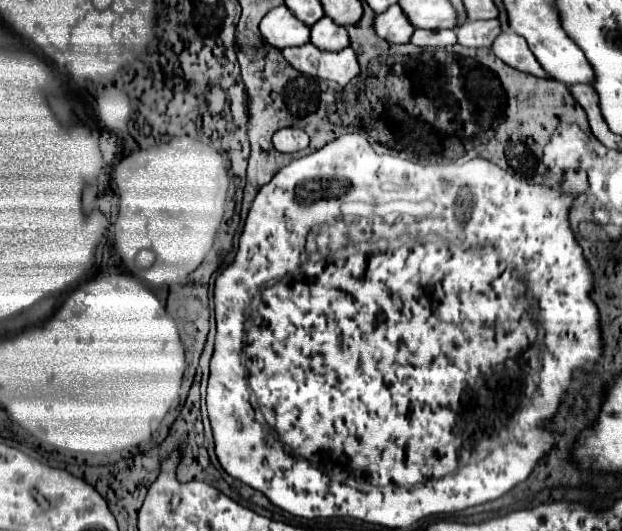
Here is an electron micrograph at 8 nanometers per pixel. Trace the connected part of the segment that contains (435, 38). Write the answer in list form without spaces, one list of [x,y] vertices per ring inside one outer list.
[[[417,29],[417,33],[413,33],[411,43],[419,45],[419,47],[453,47],[457,43],[457,35],[455,31],[425,31],[425,29]]]

